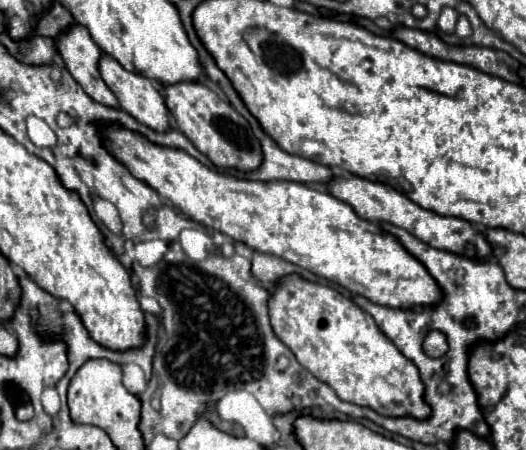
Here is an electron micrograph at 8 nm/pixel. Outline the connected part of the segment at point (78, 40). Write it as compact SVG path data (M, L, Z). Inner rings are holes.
M84 26L70 28L68 34L60 34L56 38L56 46L60 50L60 56L68 68L68 72L74 76L74 80L84 88L84 92L96 100L98 104L104 104L108 108L120 108L116 96L112 90L104 84L98 64L102 58L100 46L92 40L88 30Z

